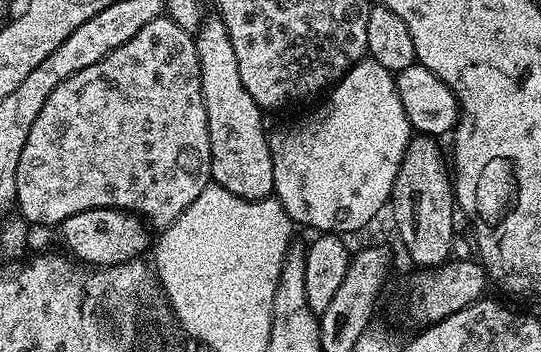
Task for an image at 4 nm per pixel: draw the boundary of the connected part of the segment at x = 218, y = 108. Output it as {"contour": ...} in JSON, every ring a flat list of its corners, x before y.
{"contour":[[220,16,206,17,195,35,197,55,201,65,201,87,207,108,207,124,209,125,209,143,211,144,211,164,209,172,216,185,227,188,240,198,257,202,261,198,273,194,273,161,269,151,269,139,261,107,251,100,251,92,243,88,243,79,239,77,239,60,235,60,235,48,231,48,231,36,227,36,227,28]]}

